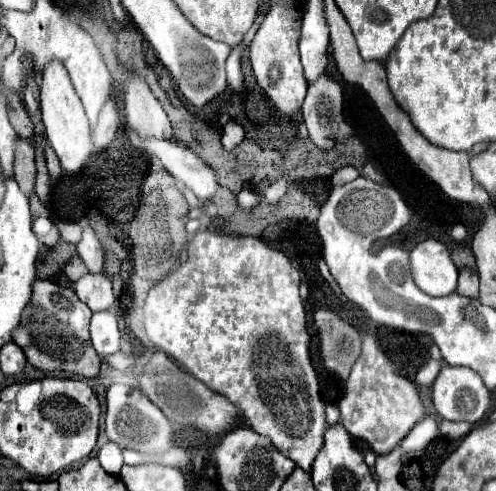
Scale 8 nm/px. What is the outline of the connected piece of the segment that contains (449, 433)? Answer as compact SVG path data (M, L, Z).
M441 421L439 429L441 429L441 435L447 439L463 439L471 431L471 425L469 423L455 423L455 421Z

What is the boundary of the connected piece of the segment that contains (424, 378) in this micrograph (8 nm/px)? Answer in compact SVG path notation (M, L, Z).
M427 359L423 365L421 365L421 369L417 371L417 375L415 375L415 381L419 383L419 385L431 385L433 381L435 381L435 377L439 375L439 371L441 371L441 365L443 361L437 361L437 359Z

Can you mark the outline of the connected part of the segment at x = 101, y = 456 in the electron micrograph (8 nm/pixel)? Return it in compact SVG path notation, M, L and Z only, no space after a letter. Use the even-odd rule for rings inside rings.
M105 443L99 453L97 453L97 459L101 461L101 467L111 473L111 475L119 475L121 467L123 467L123 455L121 455L121 449L115 445L115 443Z

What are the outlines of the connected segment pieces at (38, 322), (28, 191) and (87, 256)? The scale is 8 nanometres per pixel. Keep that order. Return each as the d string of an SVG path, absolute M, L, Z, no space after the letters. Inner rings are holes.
M37 279L33 285L33 299L23 311L21 325L13 331L13 341L25 351L27 361L45 375L63 373L93 379L99 375L101 359L91 347L89 319L91 309L79 301L73 289L59 287L47 279ZM59 325L65 327L57 329Z
M23 139L17 141L15 179L27 197L35 193L35 149L29 141L23 141Z
M91 227L83 229L83 239L77 243L77 255L83 259L83 263L87 265L87 269L91 273L101 273L103 271L105 253L103 253L101 243L95 237L95 231Z

